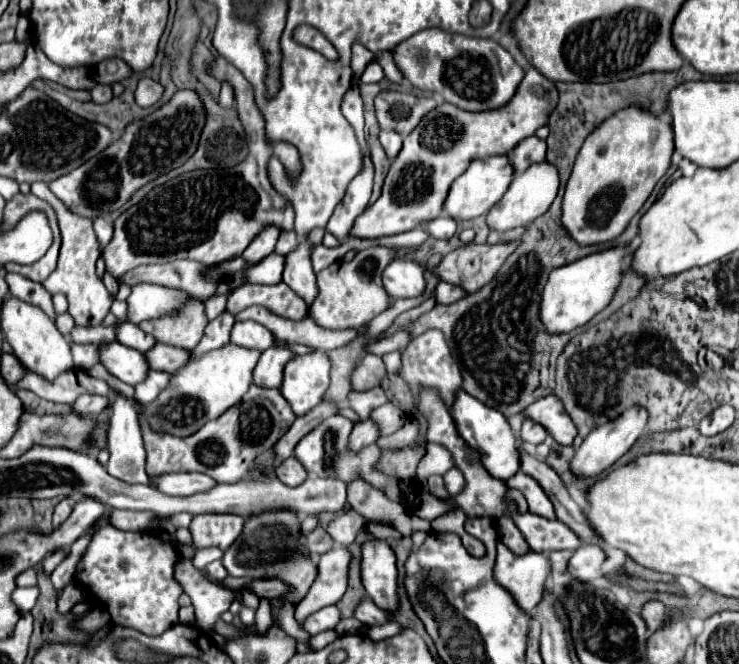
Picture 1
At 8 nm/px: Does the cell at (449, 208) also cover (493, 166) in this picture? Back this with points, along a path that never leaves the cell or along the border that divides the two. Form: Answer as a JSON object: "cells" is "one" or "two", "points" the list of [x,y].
{"cells":"one","points":[[464,200]]}

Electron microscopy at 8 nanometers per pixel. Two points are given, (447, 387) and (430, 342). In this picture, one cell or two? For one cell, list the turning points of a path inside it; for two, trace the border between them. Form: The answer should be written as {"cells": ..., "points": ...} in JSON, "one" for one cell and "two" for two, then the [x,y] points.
{"cells":"one","points":[[433,366]]}

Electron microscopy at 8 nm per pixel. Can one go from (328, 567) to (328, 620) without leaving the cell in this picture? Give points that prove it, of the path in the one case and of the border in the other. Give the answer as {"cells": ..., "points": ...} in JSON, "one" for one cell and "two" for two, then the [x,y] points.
{"cells":"two","points":[[302,625],[304,625],[305,620],[311,614],[313,614],[313,612],[317,612],[317,610],[324,608],[326,605],[334,604]]}

